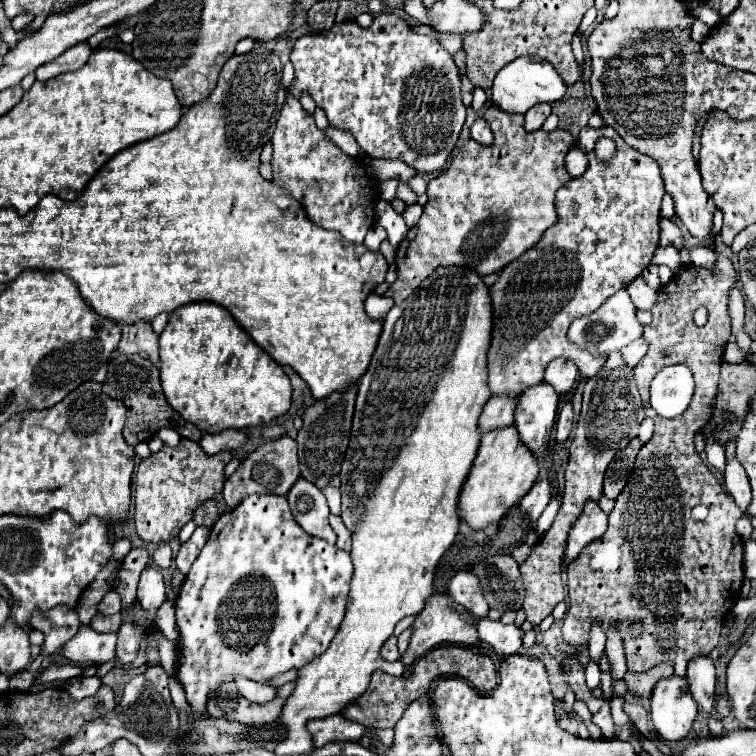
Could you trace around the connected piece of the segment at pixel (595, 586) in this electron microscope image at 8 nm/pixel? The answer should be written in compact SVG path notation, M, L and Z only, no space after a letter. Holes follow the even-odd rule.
M717 256L717 272L709 272L705 268L695 268L695 266L685 266L685 270L679 270L673 280L661 288L659 292L659 300L655 304L655 308L651 310L653 312L653 322L649 326L645 326L645 332L643 332L643 338L649 342L649 350L647 354L643 356L643 360L635 366L635 382L637 382L637 388L639 388L639 394L641 394L641 400L647 404L650 397L650 384L653 380L653 376L665 368L665 366L671 366L671 364L685 364L693 376L695 376L695 394L693 394L693 400L689 404L689 408L677 416L677 418L655 418L655 432L653 432L653 438L643 444L641 452L637 454L637 460L635 460L635 466L633 466L633 472L629 476L629 482L627 486L623 488L623 492L617 496L615 500L615 508L611 510L609 514L609 528L608 527L608 515L605 514L599 507L598 502L588 501L583 508L583 516L579 516L579 520L571 526L571 532L567 536L567 550L565 550L565 560L567 560L567 586L569 586L569 612L565 614L563 618L563 640L565 644L569 644L575 654L579 654L583 648L587 648L589 644L589 630L591 630L591 624L593 622L601 622L605 626L605 630L609 626L615 626L619 628L621 634L621 640L623 640L623 646L625 646L625 654L627 654L627 668L631 672L647 672L651 670L653 666L661 664L661 662L673 662L674 674L677 676L686 676L687 664L689 660L693 660L693 656L697 654L709 654L717 644L719 644L719 638L721 638L721 630L723 630L723 622L729 614L729 610L735 606L735 600L739 600L739 592L741 590L741 584L745 580L743 576L743 540L741 536L735 532L735 522L737 518L743 514L739 512L739 506L735 504L735 500L731 500L731 496L723 490L721 482L715 478L713 470L709 468L707 462L703 462L699 458L699 454L695 452L695 444L693 444L693 438L695 438L695 432L699 432L703 426L705 426L705 420L707 420L707 412L711 412L711 406L715 404L715 392L717 392L717 384L719 384L719 366L721 366L721 358L723 358L723 352L725 352L725 344L727 344L727 338L731 336L731 320L729 320L729 310L727 310L727 298L729 298L729 288L735 284L735 268L731 264L731 260L727 260L725 256ZM699 306L705 306L709 310L709 320L705 326L695 326L693 322L693 312L699 308ZM695 506L705 506L707 508L707 516L703 520L695 520L693 518L693 508ZM631 622L643 622L643 636L639 638L633 638L631 632L629 632L629 624Z

